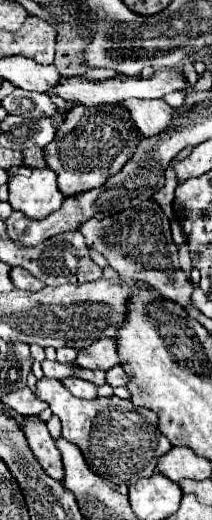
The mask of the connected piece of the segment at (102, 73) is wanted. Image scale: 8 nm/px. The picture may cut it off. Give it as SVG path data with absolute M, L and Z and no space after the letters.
M96 68L94 70L88 71L87 73L83 73L81 77L89 80L103 80L114 78L118 75L119 74L113 69Z

